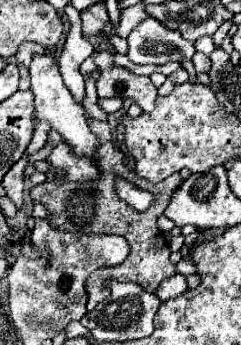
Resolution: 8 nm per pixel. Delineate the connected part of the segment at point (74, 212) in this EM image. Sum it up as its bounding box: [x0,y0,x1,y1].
[29,120,183,312]

